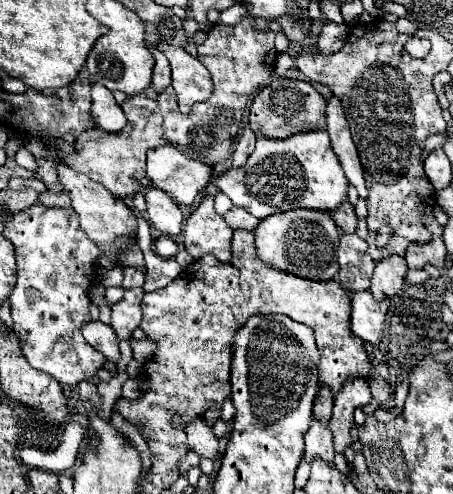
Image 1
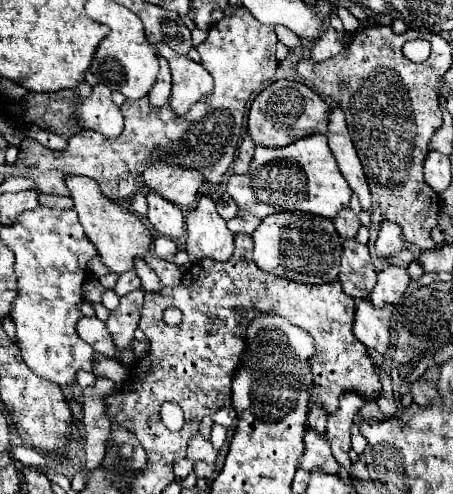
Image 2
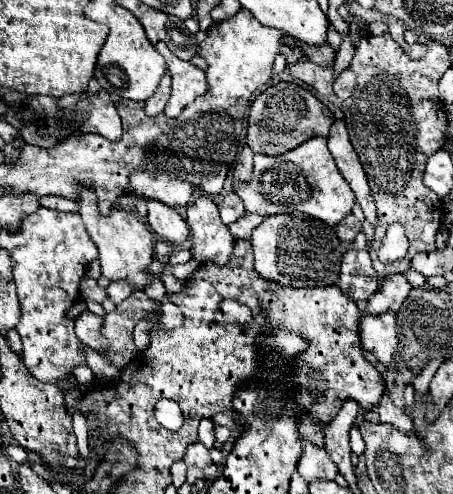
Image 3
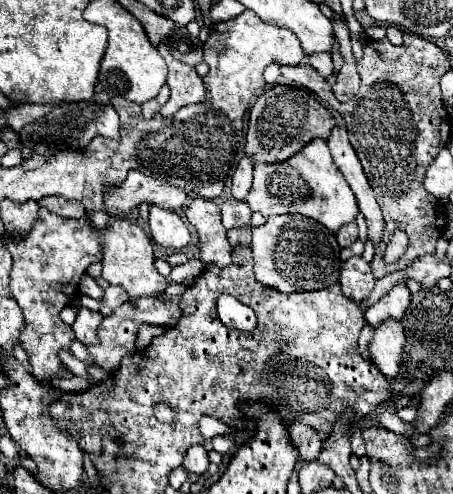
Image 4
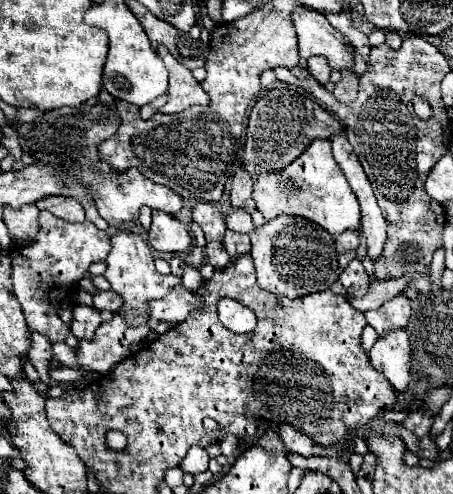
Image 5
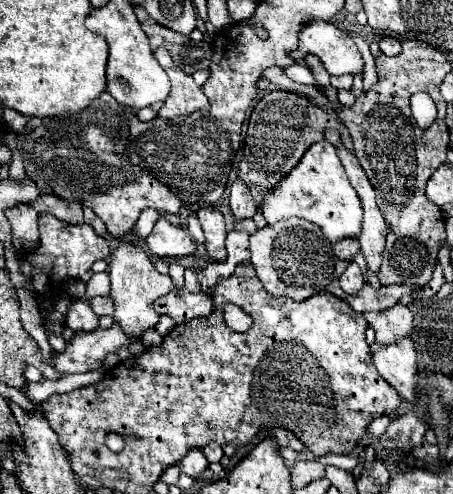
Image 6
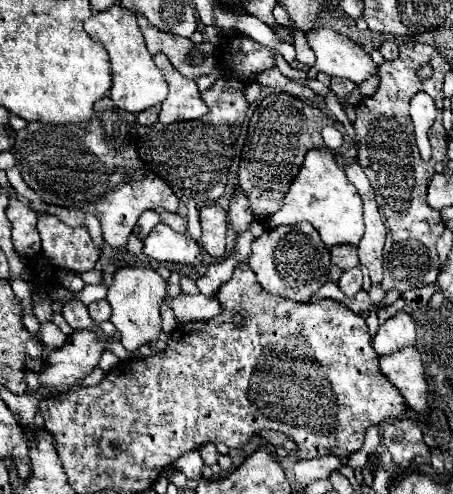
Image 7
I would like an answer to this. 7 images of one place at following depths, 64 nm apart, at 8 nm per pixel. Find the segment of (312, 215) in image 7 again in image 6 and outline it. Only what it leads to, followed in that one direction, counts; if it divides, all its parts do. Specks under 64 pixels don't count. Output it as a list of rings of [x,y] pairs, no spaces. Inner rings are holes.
[[[326,140],[312,144],[300,164],[296,164],[296,168],[292,168],[292,172],[288,172],[288,176],[272,188],[272,192],[264,192],[260,210],[268,224],[290,216],[314,222],[332,242],[342,240],[344,236],[360,236],[362,228],[360,198],[346,178],[346,172],[336,156],[336,148]]]

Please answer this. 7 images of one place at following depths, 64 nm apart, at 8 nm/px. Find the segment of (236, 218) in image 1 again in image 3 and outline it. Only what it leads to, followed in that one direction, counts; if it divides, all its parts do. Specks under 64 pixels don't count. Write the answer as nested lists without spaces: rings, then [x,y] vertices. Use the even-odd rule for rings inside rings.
[[[246,212],[246,214],[244,214],[244,216],[240,216],[236,222],[232,222],[228,228],[230,228],[230,232],[232,232],[232,236],[234,236],[234,238],[246,238],[246,240],[250,240],[252,230],[254,230],[262,220],[264,220],[262,216]]]

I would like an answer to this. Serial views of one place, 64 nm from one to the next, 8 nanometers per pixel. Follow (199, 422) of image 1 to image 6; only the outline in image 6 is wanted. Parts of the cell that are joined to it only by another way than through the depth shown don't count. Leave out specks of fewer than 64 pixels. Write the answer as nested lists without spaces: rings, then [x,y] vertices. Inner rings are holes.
[[[192,448],[192,452],[188,452],[184,456],[184,460],[178,462],[178,468],[180,468],[180,472],[196,478],[200,472],[204,472],[208,468],[208,460],[200,448]]]

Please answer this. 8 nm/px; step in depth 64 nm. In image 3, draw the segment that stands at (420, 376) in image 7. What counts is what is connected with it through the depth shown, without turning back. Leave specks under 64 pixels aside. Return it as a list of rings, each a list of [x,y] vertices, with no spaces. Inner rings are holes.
[[[362,310],[358,334],[362,340],[362,348],[372,352],[384,366],[388,366],[398,344],[396,316],[394,314],[372,316],[366,310]]]

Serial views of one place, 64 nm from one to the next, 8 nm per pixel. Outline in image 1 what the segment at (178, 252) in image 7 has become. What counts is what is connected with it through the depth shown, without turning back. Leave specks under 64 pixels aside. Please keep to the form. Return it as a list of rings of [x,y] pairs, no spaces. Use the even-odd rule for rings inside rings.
[[[150,188],[146,192],[146,218],[156,230],[166,236],[180,234],[184,222],[178,204],[170,196],[166,196],[166,192],[160,192],[160,188]]]

